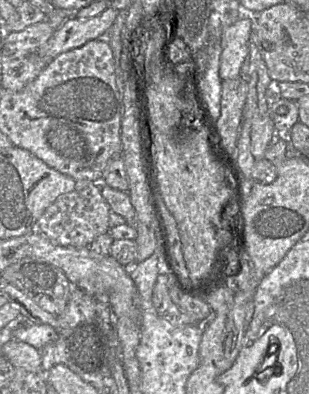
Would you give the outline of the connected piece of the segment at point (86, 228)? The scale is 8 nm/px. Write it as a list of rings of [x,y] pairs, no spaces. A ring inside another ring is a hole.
[[[77,180],[72,192],[59,196],[36,222],[36,230],[61,246],[88,247],[99,235],[109,231],[110,206],[103,198],[98,183],[89,180]]]

